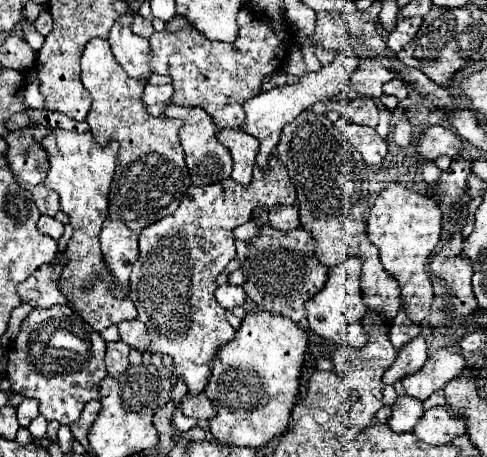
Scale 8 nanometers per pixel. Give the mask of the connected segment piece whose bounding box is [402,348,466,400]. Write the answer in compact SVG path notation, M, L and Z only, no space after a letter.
M438 348L428 356L424 366L402 378L402 384L406 388L406 394L426 400L432 392L444 388L444 384L452 378L456 378L466 366L466 360L460 352L452 352L448 348Z

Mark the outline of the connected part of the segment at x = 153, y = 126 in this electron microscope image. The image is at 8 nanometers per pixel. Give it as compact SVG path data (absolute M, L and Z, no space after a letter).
M92 38L82 54L82 84L92 94L92 108L86 122L98 144L116 138L120 142L120 154L116 162L114 182L110 188L108 216L128 224L134 232L158 222L172 214L184 198L190 182L184 152L178 140L182 120L168 120L164 116L154 118L146 112L142 92L146 80L130 78L116 58L112 56L110 42L104 38Z

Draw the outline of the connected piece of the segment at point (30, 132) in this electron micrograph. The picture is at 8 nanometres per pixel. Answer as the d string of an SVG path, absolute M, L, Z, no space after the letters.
M24 128L24 130L16 130L12 132L12 136L6 136L6 144L8 144L8 164L14 172L14 178L20 186L28 188L34 196L34 202L38 206L38 210L46 216L56 216L60 212L60 204L58 204L58 196L46 188L44 180L48 176L48 156L44 152L44 148L40 148L40 140L50 132L50 128Z

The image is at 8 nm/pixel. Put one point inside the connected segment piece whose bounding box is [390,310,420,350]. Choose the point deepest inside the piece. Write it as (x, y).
(401, 330)

